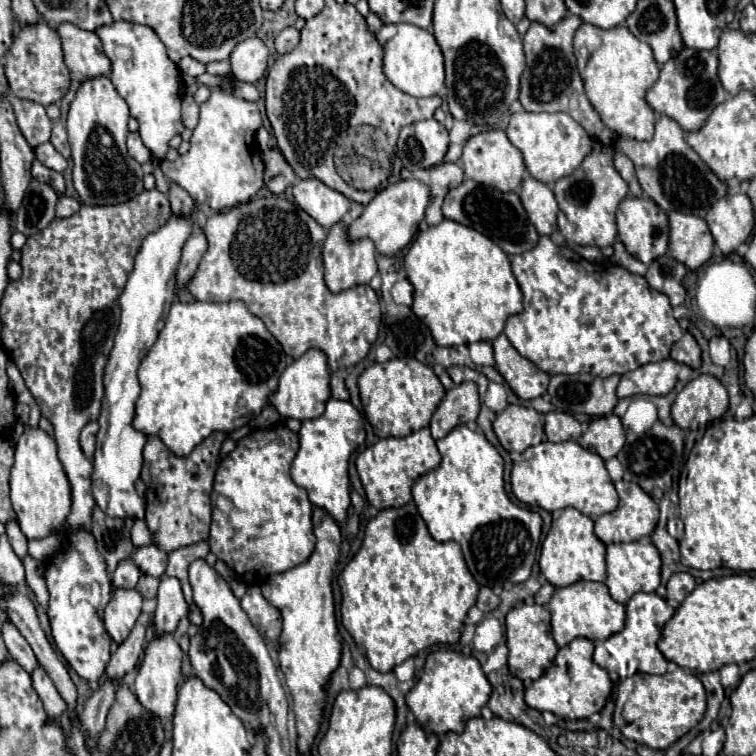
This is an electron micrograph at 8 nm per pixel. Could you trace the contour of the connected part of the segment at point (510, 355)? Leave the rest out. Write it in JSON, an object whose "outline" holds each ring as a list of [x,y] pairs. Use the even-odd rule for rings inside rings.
{"outline":[[[505,334],[493,340],[493,350],[495,350],[495,368],[521,400],[533,400],[545,394],[549,374],[545,374],[543,370],[539,372],[531,360],[523,358],[511,346]]]}

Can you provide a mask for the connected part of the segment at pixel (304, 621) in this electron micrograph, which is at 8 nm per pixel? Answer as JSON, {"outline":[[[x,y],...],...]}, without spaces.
{"outline":[[[313,508],[313,532],[317,538],[315,550],[307,562],[269,576],[261,584],[263,596],[279,608],[283,616],[283,632],[281,632],[281,650],[279,650],[279,666],[285,674],[285,682],[293,696],[293,712],[297,720],[297,748],[299,752],[307,752],[321,722],[323,702],[325,702],[325,684],[331,672],[339,666],[341,658],[341,642],[337,640],[337,622],[335,622],[335,604],[331,590],[331,574],[339,558],[341,546],[341,530],[329,512],[323,508]]]}

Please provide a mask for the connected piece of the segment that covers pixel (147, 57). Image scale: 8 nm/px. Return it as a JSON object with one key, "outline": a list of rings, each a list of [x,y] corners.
{"outline":[[[113,22],[97,28],[97,36],[101,38],[105,56],[111,60],[109,80],[113,82],[119,96],[127,102],[131,116],[139,122],[139,134],[143,144],[159,158],[165,158],[169,150],[169,140],[175,134],[181,134],[185,126],[181,124],[181,74],[175,62],[169,60],[165,46],[153,28],[133,22]]]}

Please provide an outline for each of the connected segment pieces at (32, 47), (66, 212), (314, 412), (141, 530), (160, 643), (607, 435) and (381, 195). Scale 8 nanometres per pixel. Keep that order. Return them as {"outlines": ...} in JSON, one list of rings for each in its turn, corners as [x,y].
{"outlines":[[[[39,22],[35,26],[25,26],[19,30],[19,34],[13,40],[13,46],[9,48],[5,56],[5,76],[9,80],[9,88],[17,98],[33,100],[37,104],[49,106],[59,102],[65,92],[69,90],[69,70],[63,62],[61,52],[61,40],[53,28]]],[[[61,196],[57,202],[57,216],[59,218],[67,218],[71,214],[75,214],[81,208],[81,202],[77,198],[69,198],[69,196]]],[[[307,350],[299,360],[295,360],[291,366],[285,368],[285,372],[279,378],[277,390],[273,392],[273,396],[269,396],[269,402],[283,418],[309,420],[309,418],[319,418],[325,412],[325,402],[329,398],[331,390],[329,390],[327,358],[321,350]]],[[[135,520],[133,524],[133,544],[135,546],[147,546],[151,542],[151,536],[149,536],[149,530],[145,526],[143,520]]],[[[163,634],[163,636],[155,636],[147,650],[145,650],[145,660],[143,666],[139,668],[137,676],[135,676],[135,684],[133,690],[141,702],[141,706],[147,712],[153,712],[157,718],[169,718],[175,710],[175,702],[177,702],[177,684],[179,684],[179,676],[181,676],[181,648],[175,640],[173,634]]],[[[615,414],[601,416],[599,420],[593,420],[589,424],[587,432],[579,438],[579,444],[585,450],[597,452],[603,460],[609,460],[617,456],[617,452],[623,448],[625,428]]],[[[417,178],[399,180],[395,184],[389,184],[387,188],[377,192],[377,196],[365,206],[363,214],[355,222],[351,222],[349,236],[353,240],[371,238],[381,254],[393,256],[401,248],[405,248],[411,242],[413,234],[419,230],[419,220],[423,220],[425,216],[425,210],[429,206],[429,196],[431,196],[429,184],[423,184]]]]}

